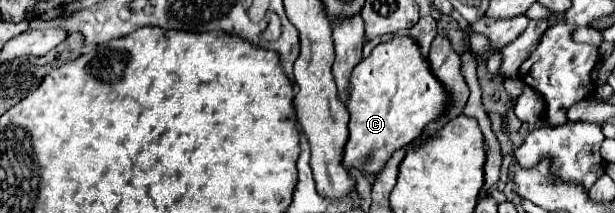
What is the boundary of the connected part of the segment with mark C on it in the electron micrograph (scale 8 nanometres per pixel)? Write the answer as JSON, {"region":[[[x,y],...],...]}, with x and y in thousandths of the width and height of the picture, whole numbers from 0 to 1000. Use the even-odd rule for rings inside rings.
{"region":[[[641,174],[611,211],[572,333],[572,427],[563,484],[569,521],[569,643],[559,700],[559,775],[615,812],[641,709],[676,662],[699,577],[725,540],[732,493],[728,418],[706,352],[673,174]]]}

